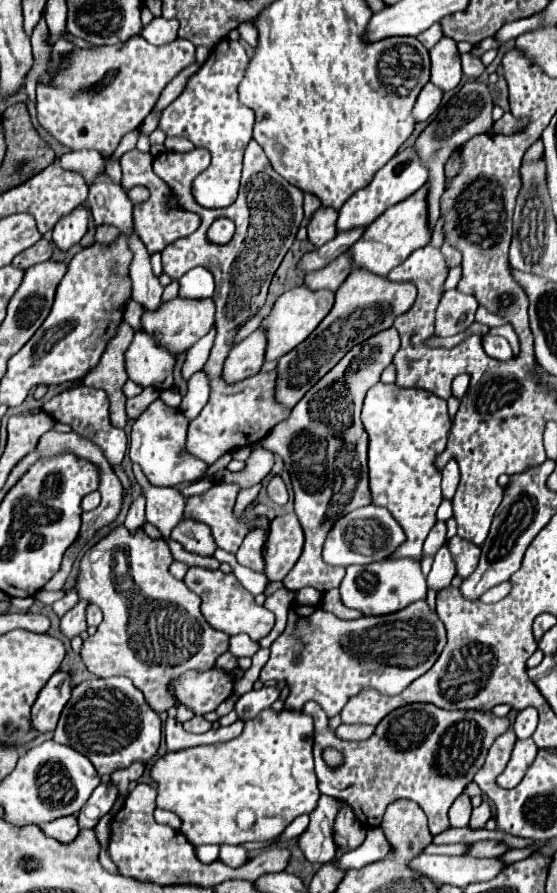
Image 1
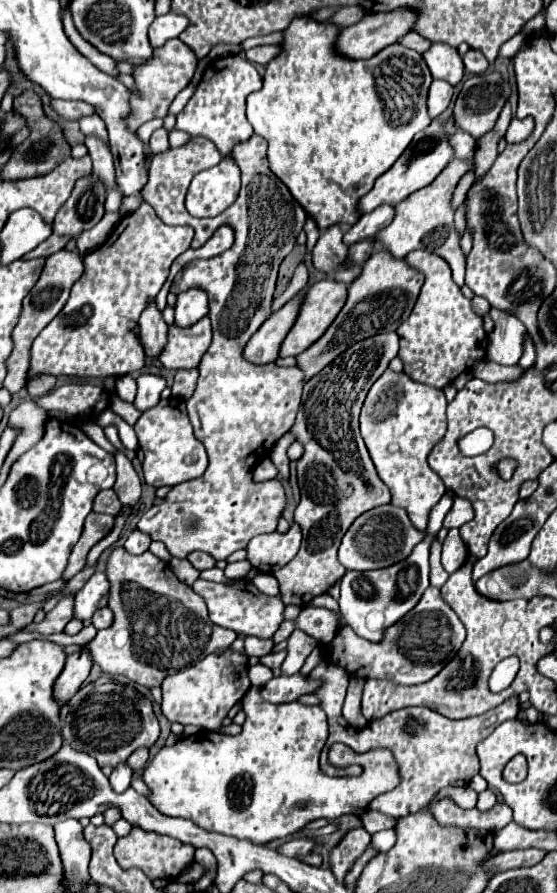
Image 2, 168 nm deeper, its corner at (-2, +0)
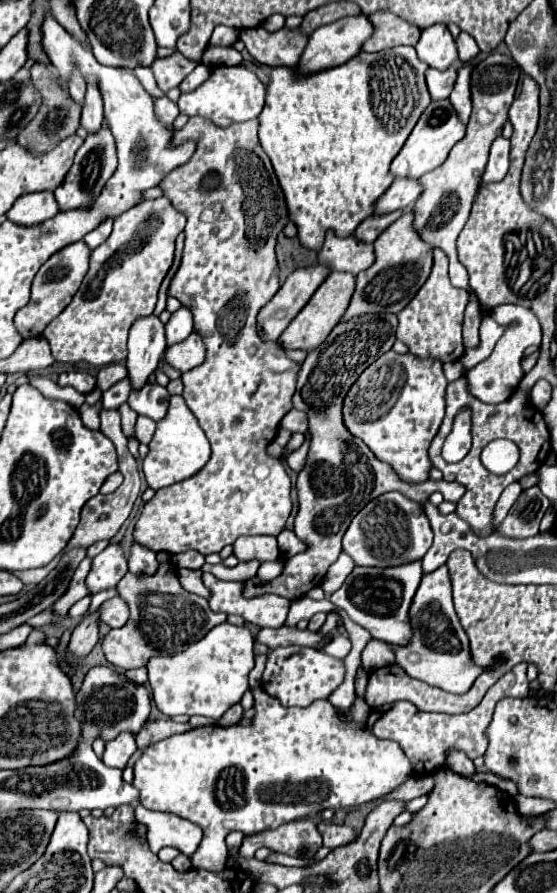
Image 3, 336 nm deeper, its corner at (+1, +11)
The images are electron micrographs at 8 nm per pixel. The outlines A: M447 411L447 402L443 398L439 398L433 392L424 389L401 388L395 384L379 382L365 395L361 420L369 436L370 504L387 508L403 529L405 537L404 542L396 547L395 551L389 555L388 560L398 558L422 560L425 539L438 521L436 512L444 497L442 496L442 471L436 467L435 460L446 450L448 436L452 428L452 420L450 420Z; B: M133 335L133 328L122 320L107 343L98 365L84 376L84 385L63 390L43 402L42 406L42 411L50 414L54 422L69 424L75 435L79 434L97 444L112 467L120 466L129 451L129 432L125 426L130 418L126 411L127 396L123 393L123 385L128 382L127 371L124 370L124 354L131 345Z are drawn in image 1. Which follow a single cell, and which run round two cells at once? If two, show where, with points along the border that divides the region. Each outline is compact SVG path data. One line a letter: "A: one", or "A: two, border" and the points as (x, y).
A: one
B: two, border (84, 385), (100, 388), (106, 394), (109, 400), (108, 411), (110, 421), (124, 429)

